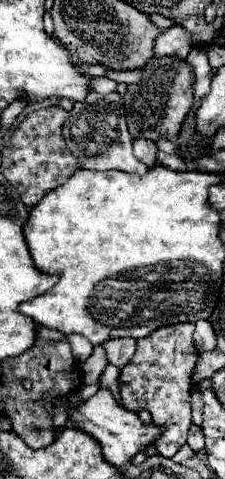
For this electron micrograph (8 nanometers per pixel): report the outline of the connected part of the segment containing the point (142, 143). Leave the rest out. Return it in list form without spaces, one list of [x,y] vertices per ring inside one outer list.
[[[133,139],[133,151],[135,151],[137,159],[141,163],[145,163],[147,167],[153,167],[155,165],[155,155],[157,155],[159,149],[149,139]]]

